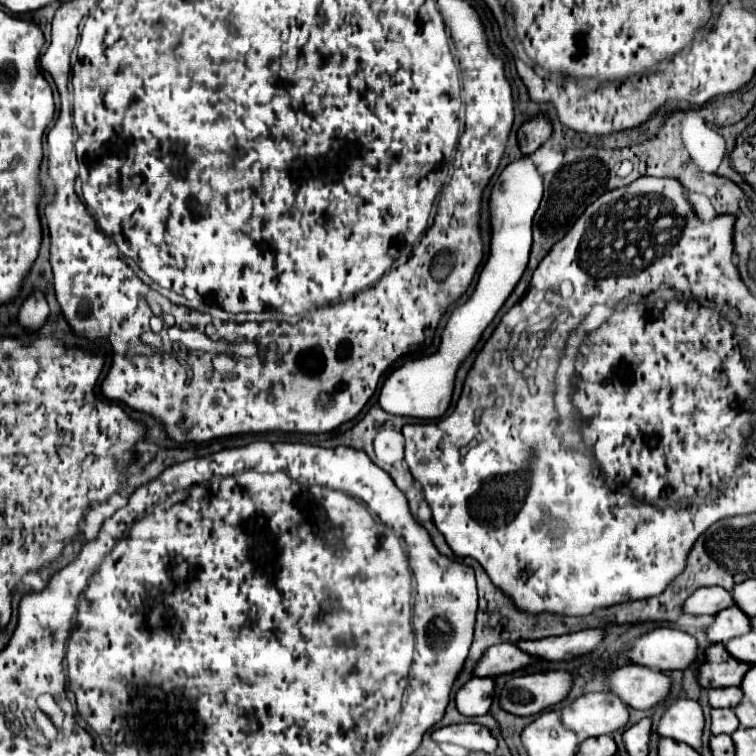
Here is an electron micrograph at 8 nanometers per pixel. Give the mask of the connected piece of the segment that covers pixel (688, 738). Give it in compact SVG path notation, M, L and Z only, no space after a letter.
M681 698L667 708L665 716L659 722L659 734L673 738L677 742L685 742L695 750L701 750L703 726L705 726L705 716L699 702Z

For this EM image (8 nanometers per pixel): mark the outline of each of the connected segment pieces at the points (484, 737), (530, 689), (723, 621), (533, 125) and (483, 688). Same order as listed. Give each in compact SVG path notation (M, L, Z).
M451 724L433 732L433 740L437 742L451 742L471 750L495 752L499 742L497 738L481 724Z
M549 670L511 678L499 692L501 708L517 716L533 716L559 704L573 688L573 674L567 670Z
M737 606L733 608L725 608L721 610L713 624L709 624L707 628L707 638L709 642L729 642L731 638L737 638L737 636L743 636L751 632L751 618Z
M541 114L531 118L527 124L521 126L519 130L519 148L525 156L533 154L537 148L541 148L545 144L545 140L551 136L551 124L549 120Z
M471 678L459 692L457 692L457 708L465 716L483 716L491 708L491 692L495 688L495 678Z

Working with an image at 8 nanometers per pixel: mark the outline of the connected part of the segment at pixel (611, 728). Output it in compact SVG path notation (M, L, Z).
M591 692L561 710L561 720L583 738L611 734L629 722L627 706L611 692Z

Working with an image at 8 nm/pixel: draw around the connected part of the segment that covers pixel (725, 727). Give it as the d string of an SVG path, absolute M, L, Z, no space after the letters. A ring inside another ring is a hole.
M731 708L711 710L711 732L713 734L733 734L739 728L739 720Z

